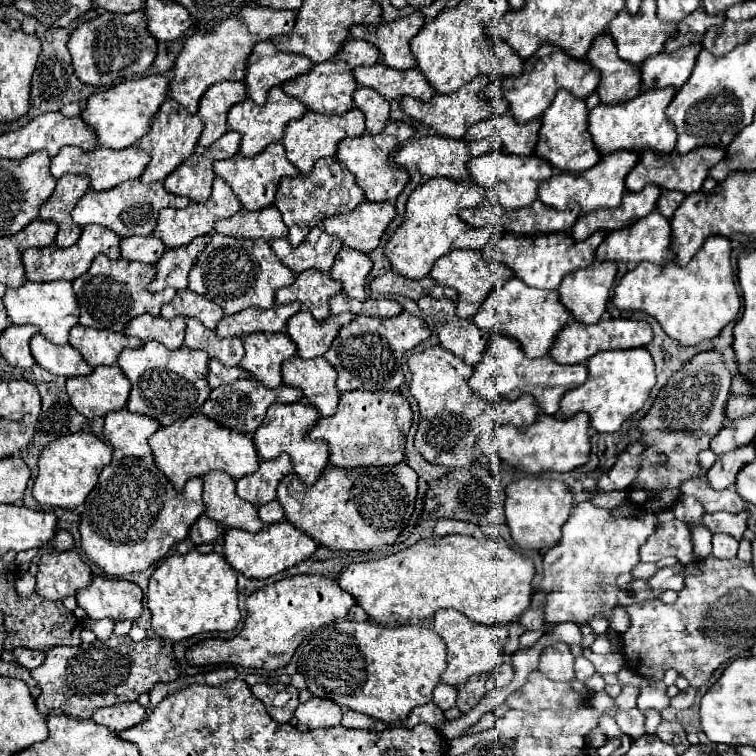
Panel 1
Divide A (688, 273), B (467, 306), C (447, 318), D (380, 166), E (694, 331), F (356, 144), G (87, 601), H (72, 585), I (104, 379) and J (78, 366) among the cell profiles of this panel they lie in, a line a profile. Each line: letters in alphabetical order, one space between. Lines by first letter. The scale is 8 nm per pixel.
A E
B
C
D F
G
H
I
J

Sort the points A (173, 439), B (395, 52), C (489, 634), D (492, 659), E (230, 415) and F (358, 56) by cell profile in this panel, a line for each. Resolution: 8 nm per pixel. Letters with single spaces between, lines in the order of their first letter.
A
B
C D
E
F

